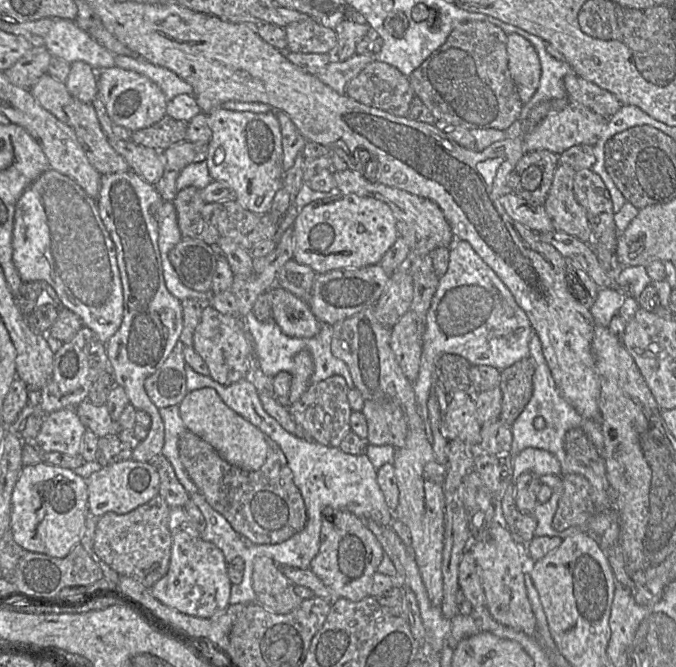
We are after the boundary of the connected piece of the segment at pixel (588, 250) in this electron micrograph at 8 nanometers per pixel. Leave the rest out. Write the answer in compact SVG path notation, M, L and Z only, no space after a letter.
M557 230L538 234L542 241L552 245L566 259L578 264L600 288L616 287L614 280L601 266L594 249L589 244Z

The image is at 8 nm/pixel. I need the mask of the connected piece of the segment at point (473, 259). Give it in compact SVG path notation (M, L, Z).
M455 240L450 247L447 272L440 277L438 288L427 313L421 365L413 385L418 412L423 419L425 434L430 443L432 433L428 422L427 400L436 382L435 369L438 358L445 353L453 353L464 357L472 365L488 365L503 370L523 358L530 357L529 343L533 333L535 332L526 312L517 304L511 291L493 269L483 261L469 242Z

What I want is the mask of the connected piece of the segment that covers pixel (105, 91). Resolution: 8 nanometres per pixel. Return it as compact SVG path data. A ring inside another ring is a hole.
M119 67L98 74L98 95L111 121L131 132L148 128L166 116L167 99L160 88L146 76Z

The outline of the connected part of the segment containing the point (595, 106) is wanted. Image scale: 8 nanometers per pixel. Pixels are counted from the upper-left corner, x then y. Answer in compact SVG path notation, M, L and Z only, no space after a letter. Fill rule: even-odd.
M575 72L564 77L564 86L569 103L579 104L604 117L612 117L622 106L612 93Z

